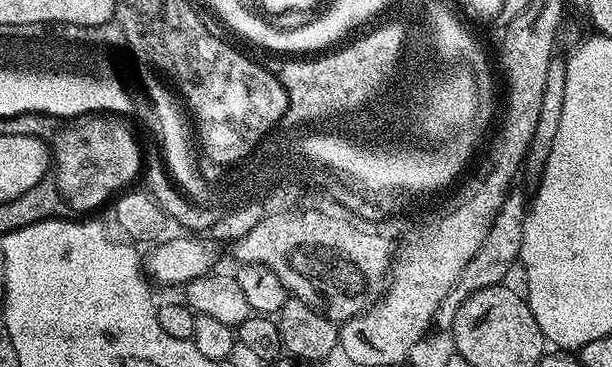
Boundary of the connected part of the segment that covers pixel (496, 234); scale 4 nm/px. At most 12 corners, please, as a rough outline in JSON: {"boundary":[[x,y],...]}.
{"boundary":[[510,191],[483,246],[441,303],[452,325],[473,292],[502,283],[518,263],[527,200]]}

